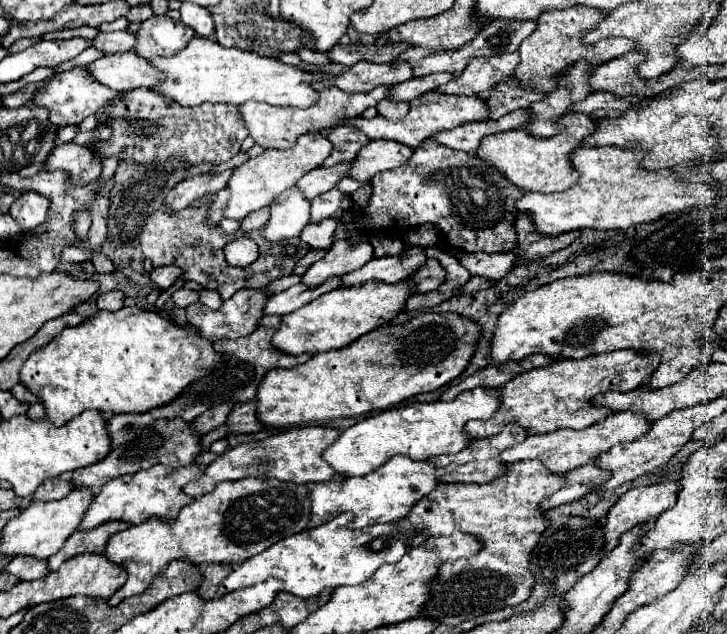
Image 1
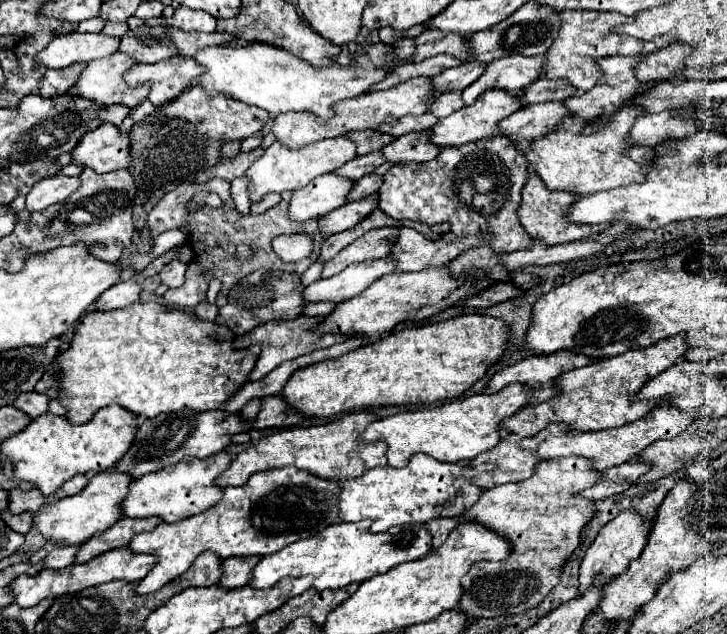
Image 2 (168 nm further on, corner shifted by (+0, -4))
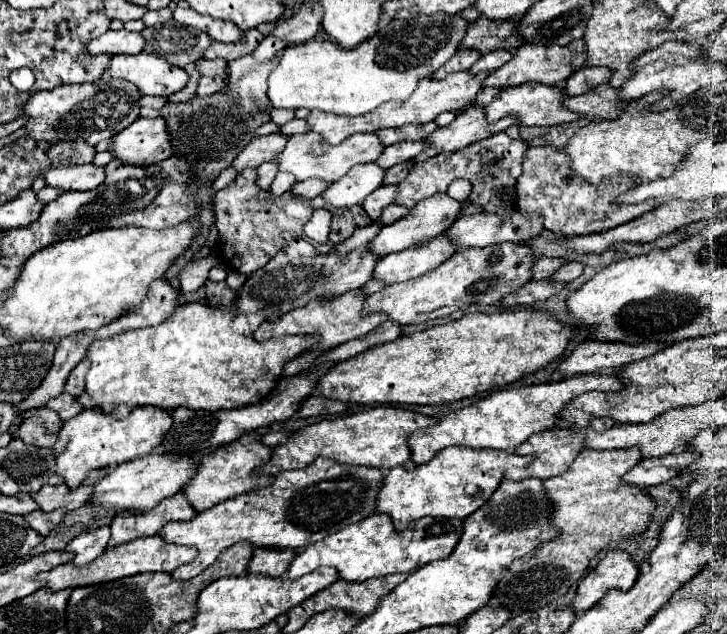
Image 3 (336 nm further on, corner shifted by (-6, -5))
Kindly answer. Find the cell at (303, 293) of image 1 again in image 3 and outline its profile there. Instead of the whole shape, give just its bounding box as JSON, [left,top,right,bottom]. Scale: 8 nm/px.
[375,234,453,284]

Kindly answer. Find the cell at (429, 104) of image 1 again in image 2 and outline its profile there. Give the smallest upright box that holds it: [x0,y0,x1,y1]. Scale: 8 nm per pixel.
[429,89,521,147]

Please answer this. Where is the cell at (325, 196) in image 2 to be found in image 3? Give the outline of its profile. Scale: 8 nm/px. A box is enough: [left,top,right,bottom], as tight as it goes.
[321,164,385,208]

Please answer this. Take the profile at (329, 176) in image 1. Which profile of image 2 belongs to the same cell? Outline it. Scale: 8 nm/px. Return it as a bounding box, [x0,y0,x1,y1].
[335,151,383,181]

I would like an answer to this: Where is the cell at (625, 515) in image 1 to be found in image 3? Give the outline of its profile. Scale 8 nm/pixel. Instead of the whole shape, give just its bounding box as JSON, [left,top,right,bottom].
[573,550,639,614]

